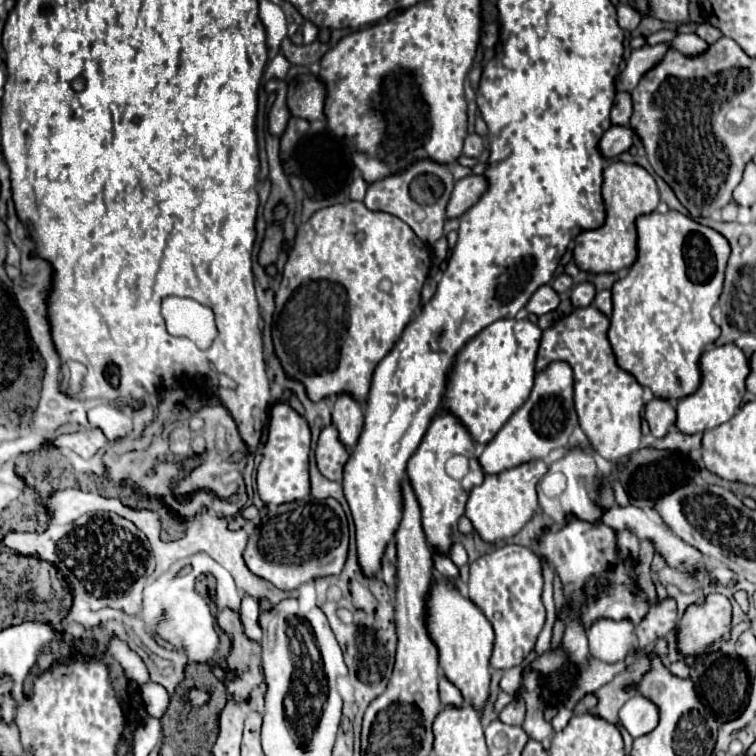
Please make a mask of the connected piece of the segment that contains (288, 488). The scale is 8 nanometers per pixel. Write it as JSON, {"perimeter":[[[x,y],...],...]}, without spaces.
{"perimeter":[[[276,403],[270,409],[270,425],[266,445],[260,447],[262,463],[258,467],[258,495],[266,505],[282,505],[290,501],[310,499],[310,429],[290,405]]]}

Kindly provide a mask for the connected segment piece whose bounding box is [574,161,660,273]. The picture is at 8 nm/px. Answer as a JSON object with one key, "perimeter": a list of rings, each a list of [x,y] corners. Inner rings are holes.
{"perimeter":[[[614,161],[604,169],[602,195],[606,203],[606,223],[596,231],[584,231],[574,239],[574,261],[586,273],[616,273],[630,269],[638,257],[636,219],[654,213],[660,203],[660,193],[654,177],[640,165]]]}

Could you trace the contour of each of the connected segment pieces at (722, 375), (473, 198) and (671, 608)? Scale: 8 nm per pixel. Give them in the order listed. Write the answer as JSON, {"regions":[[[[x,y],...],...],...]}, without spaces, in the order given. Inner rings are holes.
{"regions":[[[[734,343],[720,345],[720,347],[714,345],[714,347],[706,349],[700,359],[700,369],[702,369],[700,389],[694,395],[680,399],[678,409],[676,409],[676,413],[678,413],[676,427],[688,435],[714,429],[714,427],[726,423],[728,419],[732,419],[732,415],[742,405],[742,397],[746,393],[746,377],[750,375],[748,357]]],[[[468,175],[456,181],[446,207],[446,217],[458,219],[466,209],[470,209],[480,199],[484,191],[486,191],[486,179],[482,175]]],[[[672,599],[652,605],[648,615],[640,621],[640,627],[636,629],[638,647],[646,651],[656,639],[666,637],[672,631],[674,623],[676,623],[676,603]]]]}

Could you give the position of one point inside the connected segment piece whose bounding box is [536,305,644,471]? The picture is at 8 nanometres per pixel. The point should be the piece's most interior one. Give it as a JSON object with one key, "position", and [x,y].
{"position":[608,400]}

